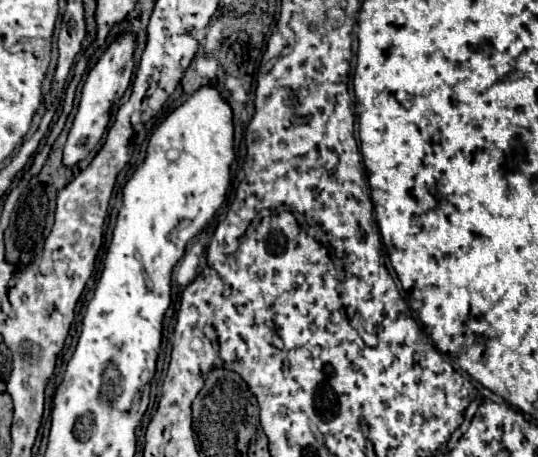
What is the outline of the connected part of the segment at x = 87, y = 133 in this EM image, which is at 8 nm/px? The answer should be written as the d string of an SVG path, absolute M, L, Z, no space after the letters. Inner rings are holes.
M132 32L118 34L116 40L102 52L98 62L88 72L88 78L86 78L84 88L82 88L78 112L74 116L74 124L70 128L70 134L68 134L68 140L64 146L64 164L66 166L74 166L82 158L86 158L94 150L94 146L100 142L102 134L106 132L108 122L110 122L112 104L118 102L124 96L126 88L130 86L136 46L138 46L138 42L136 42L136 36Z

